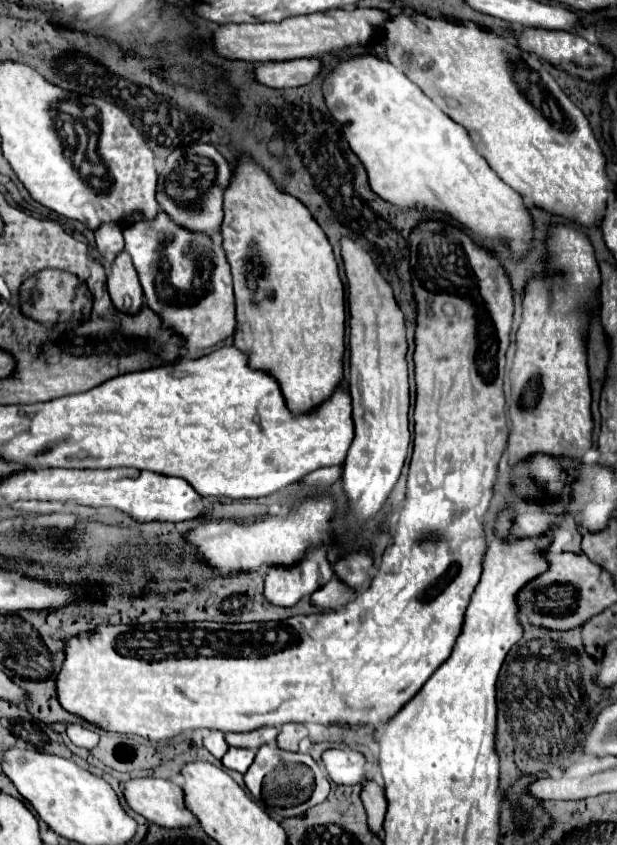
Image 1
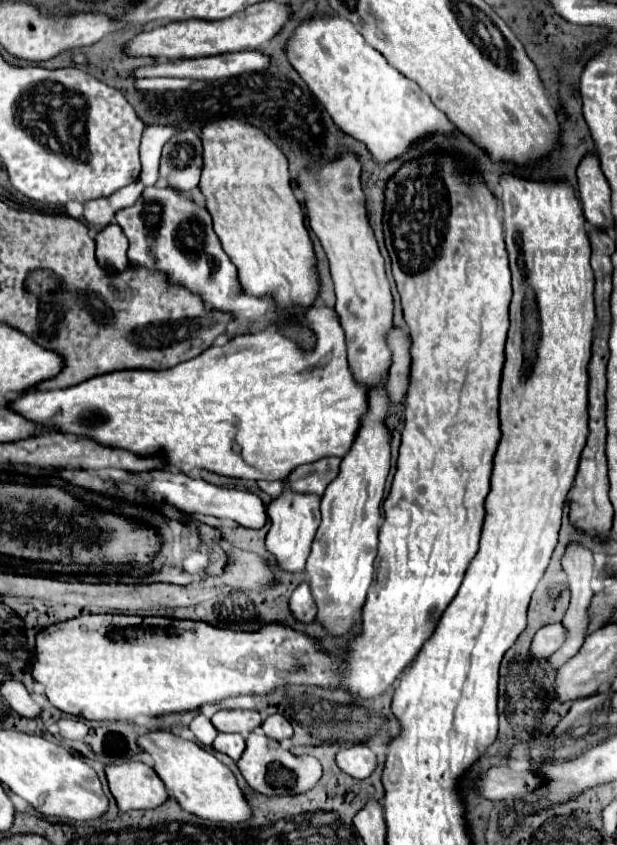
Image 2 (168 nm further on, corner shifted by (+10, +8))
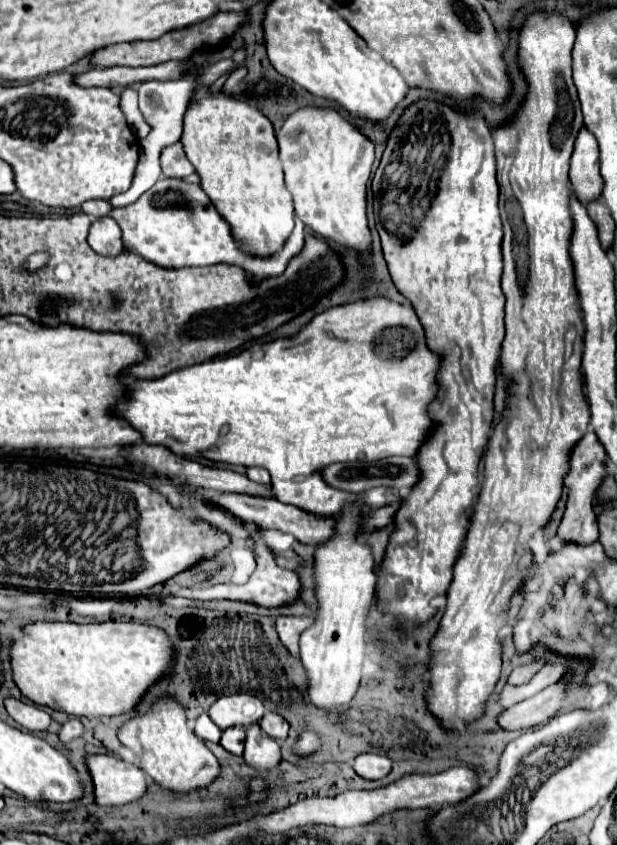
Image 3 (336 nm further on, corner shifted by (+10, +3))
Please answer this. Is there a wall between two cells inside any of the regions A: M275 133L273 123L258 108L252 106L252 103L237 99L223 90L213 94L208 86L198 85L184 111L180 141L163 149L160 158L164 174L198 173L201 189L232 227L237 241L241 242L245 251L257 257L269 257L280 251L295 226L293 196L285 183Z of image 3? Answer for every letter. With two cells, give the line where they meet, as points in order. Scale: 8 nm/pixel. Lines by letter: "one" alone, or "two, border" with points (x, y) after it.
A: two, border (180, 141), (185, 156), (195, 171)

